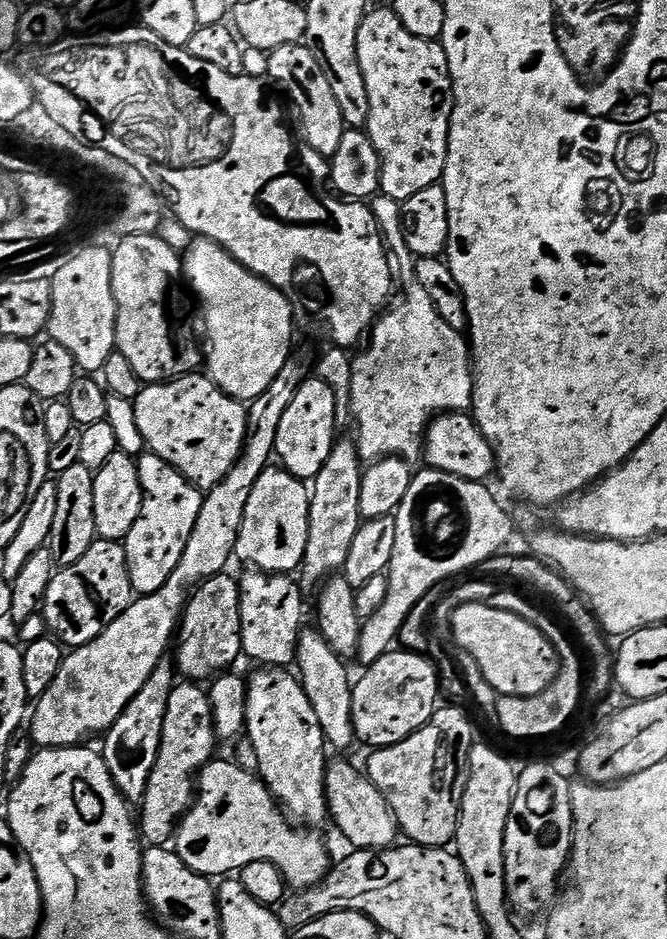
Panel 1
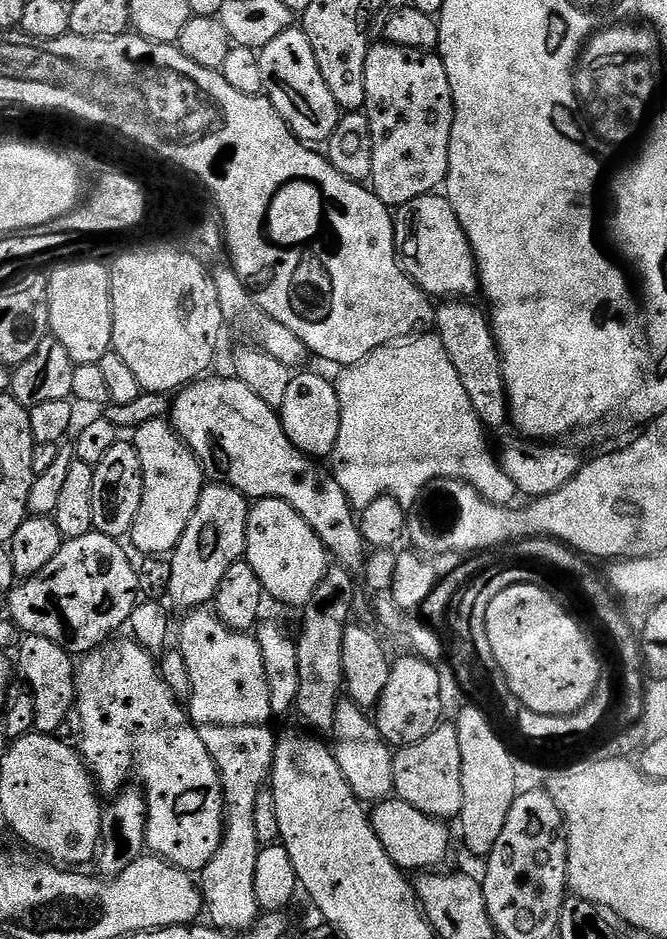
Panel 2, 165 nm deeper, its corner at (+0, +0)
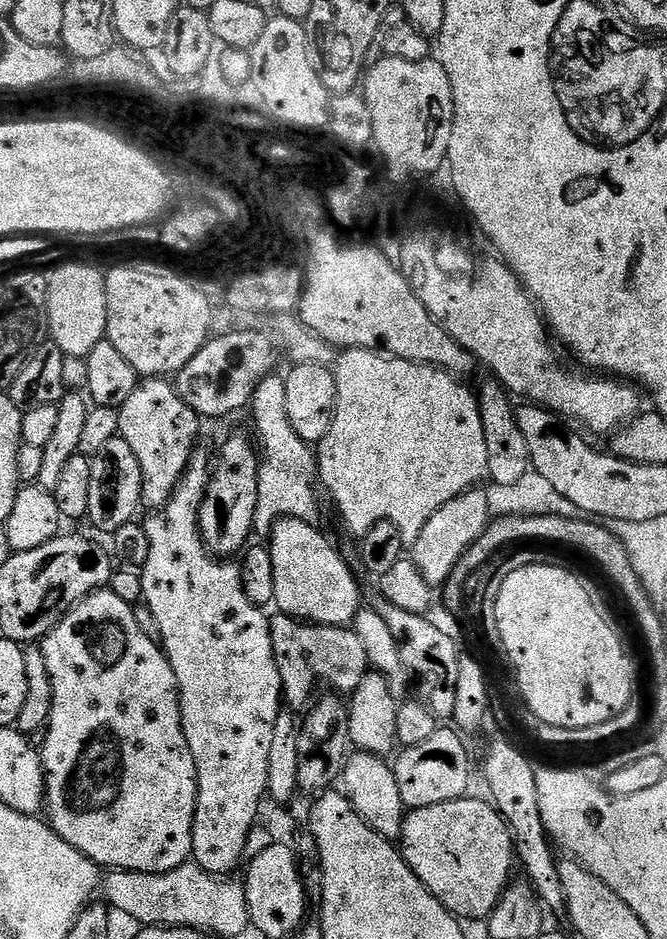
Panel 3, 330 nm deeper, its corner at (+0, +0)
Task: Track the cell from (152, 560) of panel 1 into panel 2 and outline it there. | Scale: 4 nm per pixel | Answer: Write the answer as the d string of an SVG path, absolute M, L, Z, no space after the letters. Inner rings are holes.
M167 419L152 420L134 429L131 444L138 450L144 471L142 506L132 523L131 547L148 556L164 556L176 551L178 542L198 506L198 498L206 486L200 460L186 446Z

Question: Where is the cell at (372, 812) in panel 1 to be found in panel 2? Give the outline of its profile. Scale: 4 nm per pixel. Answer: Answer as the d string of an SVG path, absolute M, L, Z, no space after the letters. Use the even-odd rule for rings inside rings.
M399 798L381 800L371 809L370 819L372 829L382 844L382 850L396 863L401 870L408 868L424 868L420 870L432 870L435 864L440 864L448 856L448 827L447 823L435 820L432 816L422 814L420 810L414 810Z

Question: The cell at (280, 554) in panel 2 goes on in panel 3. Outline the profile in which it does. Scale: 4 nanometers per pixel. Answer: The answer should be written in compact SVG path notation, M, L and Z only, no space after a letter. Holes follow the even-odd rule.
M279 520L272 527L270 547L274 558L274 604L283 615L293 616L310 624L334 624L348 626L361 611L360 588L356 585L356 576L348 569L340 552L320 533L315 524L307 524L304 520Z

